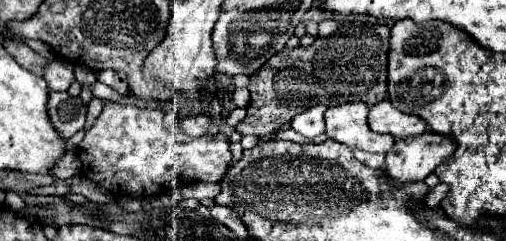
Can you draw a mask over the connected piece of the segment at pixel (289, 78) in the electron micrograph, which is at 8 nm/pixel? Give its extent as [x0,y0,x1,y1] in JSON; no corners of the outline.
[237,22,389,136]

